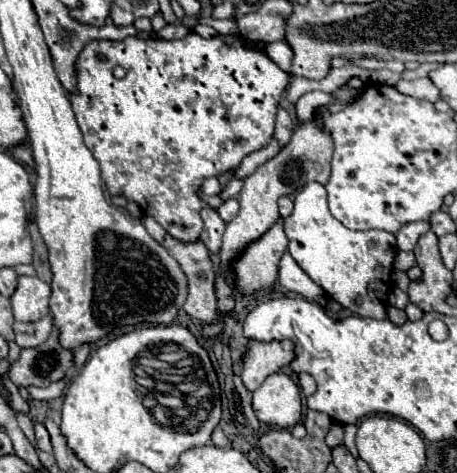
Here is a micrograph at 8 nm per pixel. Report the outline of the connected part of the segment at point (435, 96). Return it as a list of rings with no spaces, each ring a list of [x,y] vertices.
[[[421,77],[421,79],[413,79],[413,81],[405,81],[401,79],[397,85],[395,85],[401,93],[405,95],[411,95],[411,97],[417,97],[417,99],[427,99],[427,101],[439,101],[439,89],[431,83],[431,79],[427,77]]]

